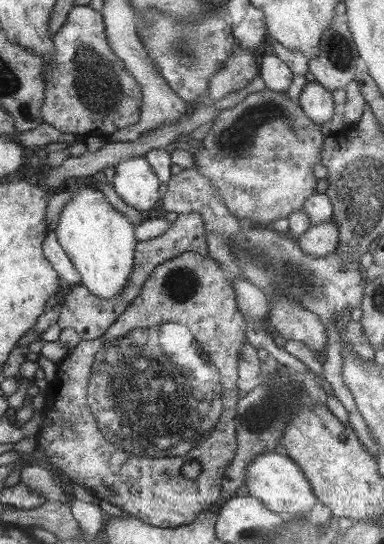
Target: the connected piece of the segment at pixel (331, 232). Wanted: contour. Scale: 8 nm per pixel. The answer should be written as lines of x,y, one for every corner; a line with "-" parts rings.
331,220
320,222
310,226
295,241
309,256
327,256
339,246
338,228

